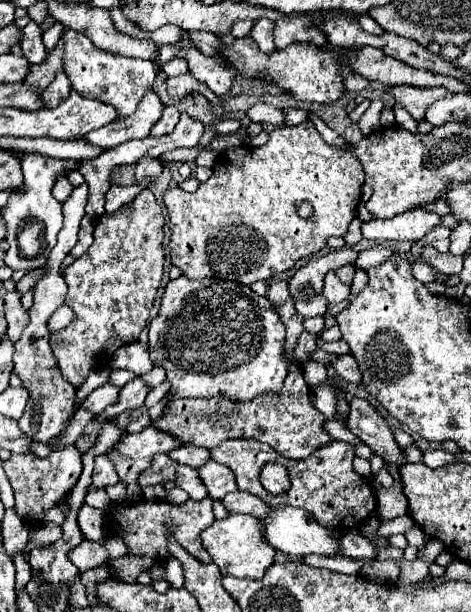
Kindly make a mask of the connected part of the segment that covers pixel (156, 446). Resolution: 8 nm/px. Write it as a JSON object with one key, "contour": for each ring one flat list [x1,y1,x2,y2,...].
{"contour":[[147,426,145,430,137,432,137,434,125,434,119,442,113,444,113,448,107,452,109,460,115,464,115,470,117,470,117,476,121,482,127,484,127,500,129,502,135,502,135,500,141,500,143,496,143,490,137,490,137,476,141,470,145,470,149,464,151,464,151,458,155,454,161,454,161,452,169,452,177,446,183,446,179,444,177,440,173,440,173,436,169,434,161,434,157,428,153,426]]}

